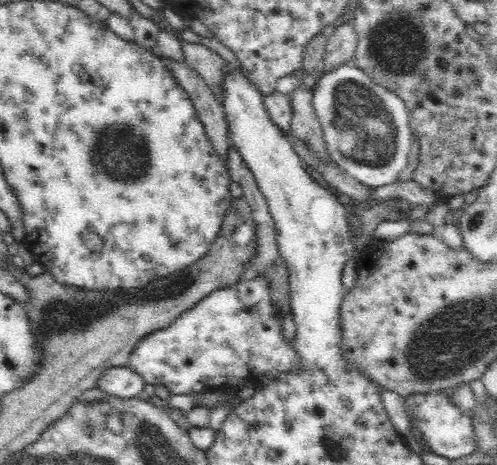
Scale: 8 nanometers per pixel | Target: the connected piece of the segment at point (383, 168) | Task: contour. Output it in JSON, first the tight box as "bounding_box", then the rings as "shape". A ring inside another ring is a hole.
{"bounding_box":[313,62,413,187],"shape":[[[353,62],[323,75],[314,85],[313,103],[328,157],[367,187],[396,183],[398,174],[408,164],[413,135],[402,100],[374,84]]]}

